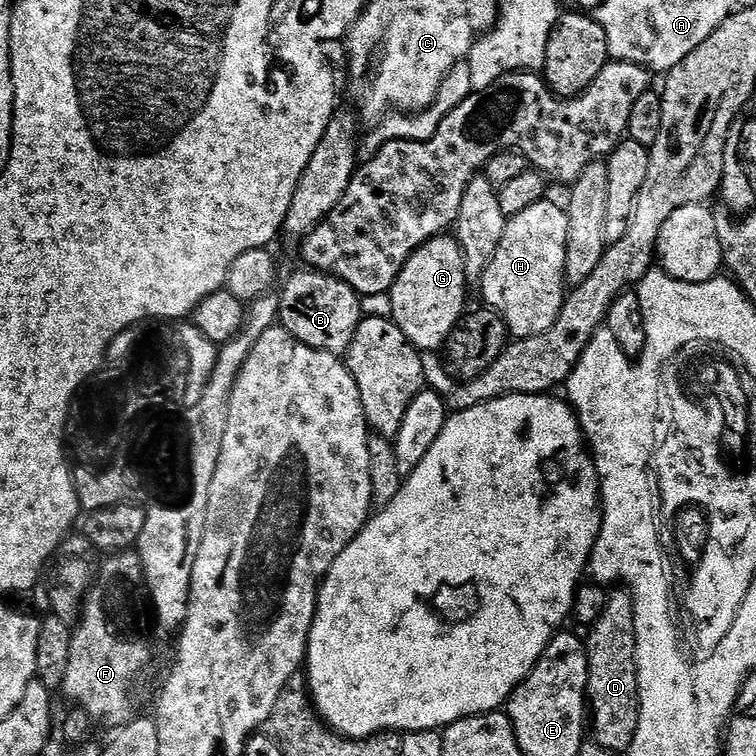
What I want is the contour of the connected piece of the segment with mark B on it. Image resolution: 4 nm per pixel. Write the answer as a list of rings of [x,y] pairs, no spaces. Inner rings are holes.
[[[303,270],[296,272],[279,289],[280,318],[279,327],[285,328],[298,342],[310,346],[314,350],[322,350],[326,354],[343,357],[348,351],[350,342],[354,342],[354,334],[362,319],[359,292],[336,276],[328,276],[325,272]]]

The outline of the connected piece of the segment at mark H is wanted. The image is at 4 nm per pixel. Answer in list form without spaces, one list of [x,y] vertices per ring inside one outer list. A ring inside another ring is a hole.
[[[539,200],[530,210],[509,219],[502,242],[498,242],[498,250],[478,286],[488,303],[485,305],[504,319],[509,333],[518,340],[550,331],[566,299],[568,213],[550,200]]]

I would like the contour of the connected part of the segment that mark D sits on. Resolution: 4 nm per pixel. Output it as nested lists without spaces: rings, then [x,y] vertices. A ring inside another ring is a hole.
[[[627,590],[608,592],[608,601],[595,624],[587,629],[588,690],[590,705],[590,736],[613,754],[627,753],[638,730],[640,695],[636,669],[636,631],[632,593]]]

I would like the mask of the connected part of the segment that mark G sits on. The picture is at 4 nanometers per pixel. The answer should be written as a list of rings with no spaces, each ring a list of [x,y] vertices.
[[[455,235],[435,236],[408,259],[406,266],[402,266],[390,293],[391,319],[421,353],[428,354],[431,348],[443,349],[448,336],[465,315],[468,287],[470,281],[466,274],[466,262]]]

